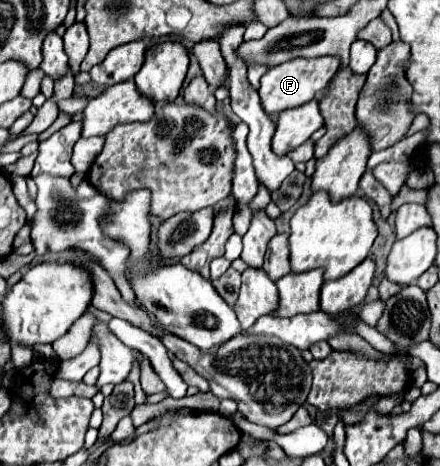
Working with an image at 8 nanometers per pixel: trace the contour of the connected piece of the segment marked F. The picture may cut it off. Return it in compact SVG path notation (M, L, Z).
M320 56L320 58L294 58L284 64L268 68L268 72L262 76L260 82L260 100L266 114L280 114L282 110L302 106L318 96L326 88L326 84L334 78L334 74L340 68L340 58L336 56Z

